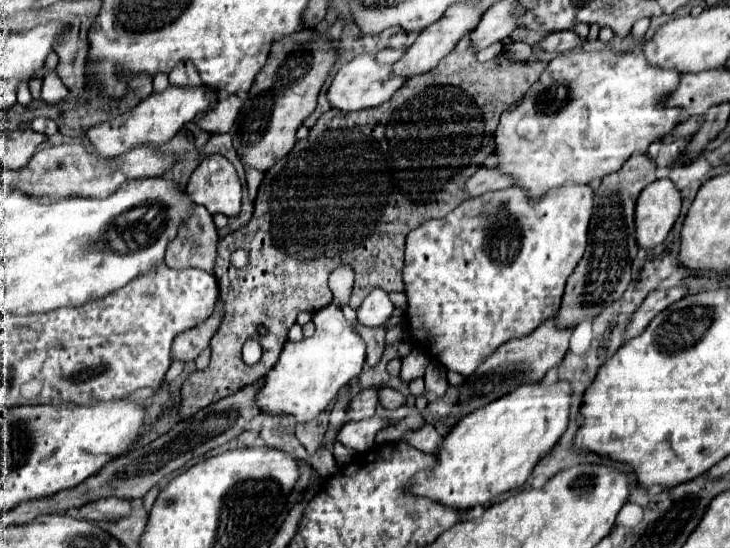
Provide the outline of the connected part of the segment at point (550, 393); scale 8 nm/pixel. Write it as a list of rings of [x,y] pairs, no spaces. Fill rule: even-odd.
[[[569,381],[519,385],[515,391],[463,417],[453,431],[445,435],[443,447],[437,453],[439,463],[433,473],[419,473],[411,479],[411,493],[425,495],[457,509],[471,509],[475,505],[485,505],[485,501],[491,501],[505,491],[521,487],[539,459],[545,457],[567,431],[569,409]]]

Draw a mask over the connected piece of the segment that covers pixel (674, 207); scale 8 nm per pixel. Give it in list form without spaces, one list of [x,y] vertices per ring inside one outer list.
[[[671,179],[649,183],[635,207],[635,235],[641,247],[663,243],[681,211],[681,193]]]

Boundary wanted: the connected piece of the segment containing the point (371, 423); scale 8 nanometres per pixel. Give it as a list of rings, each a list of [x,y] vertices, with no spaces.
[[[373,415],[371,419],[363,419],[363,421],[347,421],[341,427],[337,441],[355,451],[369,451],[375,443],[375,435],[389,425],[391,421],[381,415]]]

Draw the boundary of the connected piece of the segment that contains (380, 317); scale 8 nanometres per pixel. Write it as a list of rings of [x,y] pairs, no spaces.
[[[373,289],[357,309],[357,317],[361,325],[379,327],[389,321],[393,311],[395,311],[395,305],[389,299],[389,293],[385,289]]]

